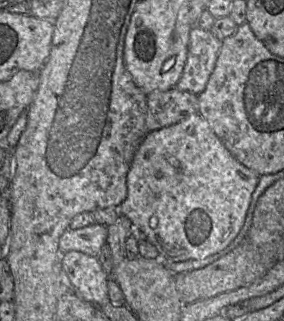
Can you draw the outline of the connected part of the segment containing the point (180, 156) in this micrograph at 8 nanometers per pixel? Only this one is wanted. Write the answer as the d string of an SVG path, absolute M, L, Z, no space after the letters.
M194 113L173 125L150 131L140 143L127 173L127 196L117 207L121 215L126 216L135 230L143 232L148 240L156 247L159 258L163 262L182 262L190 259L204 259L223 250L238 235L244 225L252 193L255 190L260 175L240 163L226 148L215 134L207 120L199 113Z

